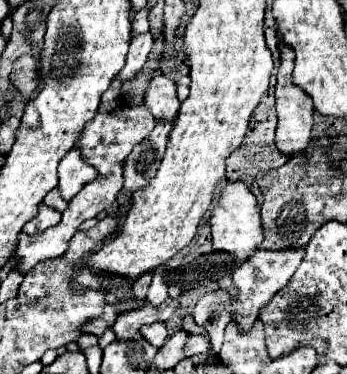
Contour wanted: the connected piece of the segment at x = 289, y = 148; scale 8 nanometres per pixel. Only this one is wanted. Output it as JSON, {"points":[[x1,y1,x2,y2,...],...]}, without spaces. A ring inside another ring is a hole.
{"points":[[281,43,279,45,281,51,281,67,277,73,277,85,275,85,275,111,277,111,277,133,275,133,275,143,279,147,281,153,293,157,293,155,301,155,309,141,311,141,311,125,313,125,313,105,311,105,311,97,307,97,307,93,303,93,291,79,291,71,293,71,293,59,295,59,295,51]]}

